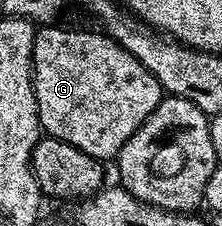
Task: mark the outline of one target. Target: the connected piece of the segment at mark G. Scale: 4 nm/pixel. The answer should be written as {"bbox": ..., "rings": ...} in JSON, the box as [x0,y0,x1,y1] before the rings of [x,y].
{"bbox":[32,25,162,160],"rings":[[[41,25],[36,31],[35,40],[32,42],[32,83],[34,84],[36,103],[38,104],[41,131],[49,138],[57,138],[66,144],[74,144],[74,148],[86,152],[86,156],[91,158],[99,158],[101,160],[107,160],[107,158],[115,159],[119,155],[120,149],[126,144],[126,140],[130,140],[130,136],[134,136],[134,132],[138,132],[138,128],[151,116],[154,108],[158,108],[162,97],[158,80],[125,46],[108,37],[107,33],[99,32],[100,34],[95,34],[92,30],[67,30],[64,26],[52,25]]]}

